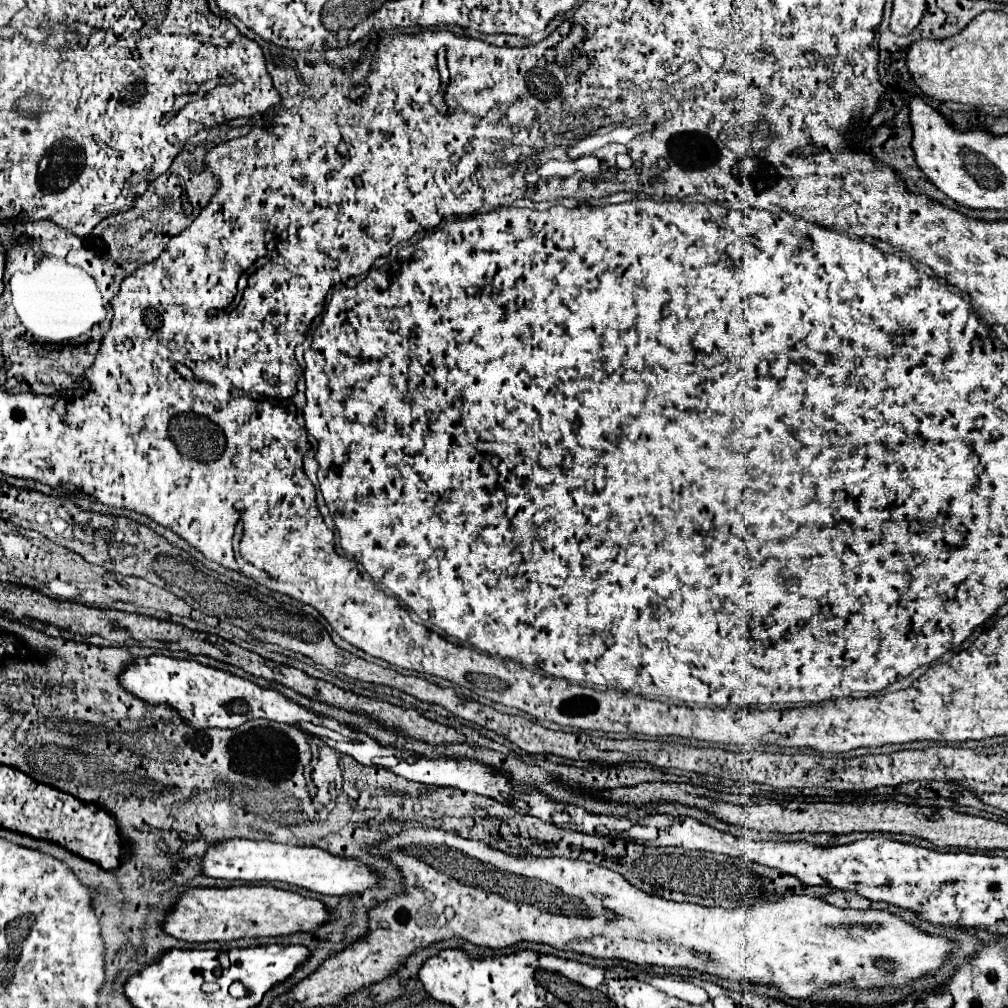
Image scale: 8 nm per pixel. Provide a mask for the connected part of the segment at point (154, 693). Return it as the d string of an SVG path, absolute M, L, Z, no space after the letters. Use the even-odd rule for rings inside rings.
M166 656L138 658L136 662L132 662L132 666L126 666L126 670L120 674L120 682L128 692L136 694L138 698L142 698L150 704L160 704L160 702L170 704L172 708L176 708L180 712L180 716L186 722L192 722L198 728L230 728L230 730L234 730L248 720L268 718L274 722L288 722L294 726L300 726L304 722L322 724L322 726L328 726L330 730L340 732L342 736L346 736L350 740L364 742L368 736L360 730L354 730L348 724L342 724L324 714L316 714L316 712L292 702L278 690L260 688L258 684L254 684L246 678L240 678L236 674L230 674L230 672L224 672L218 668L204 666L194 660L174 660L174 658L166 658ZM234 700L244 702L248 706L248 710L244 714L230 713L230 704Z

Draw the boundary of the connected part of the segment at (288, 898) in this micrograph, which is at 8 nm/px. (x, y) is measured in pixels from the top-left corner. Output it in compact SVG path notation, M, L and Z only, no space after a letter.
M232 886L232 888L192 888L178 898L176 908L164 920L164 932L186 942L230 942L240 938L288 936L296 932L314 932L330 920L330 910L316 898L274 886Z

